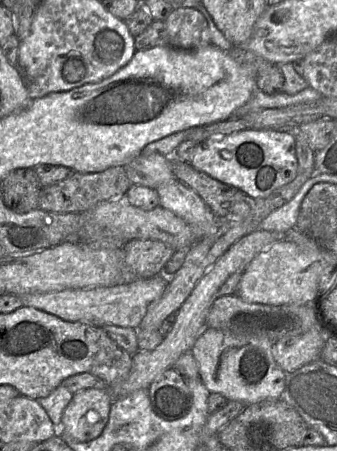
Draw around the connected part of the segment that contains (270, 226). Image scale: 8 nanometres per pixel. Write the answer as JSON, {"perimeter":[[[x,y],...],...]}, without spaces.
{"perimeter":[[[313,175],[296,194],[286,203],[271,211],[259,224],[259,229],[278,234],[286,234],[294,229],[300,207],[306,194],[317,183],[317,176]]]}

